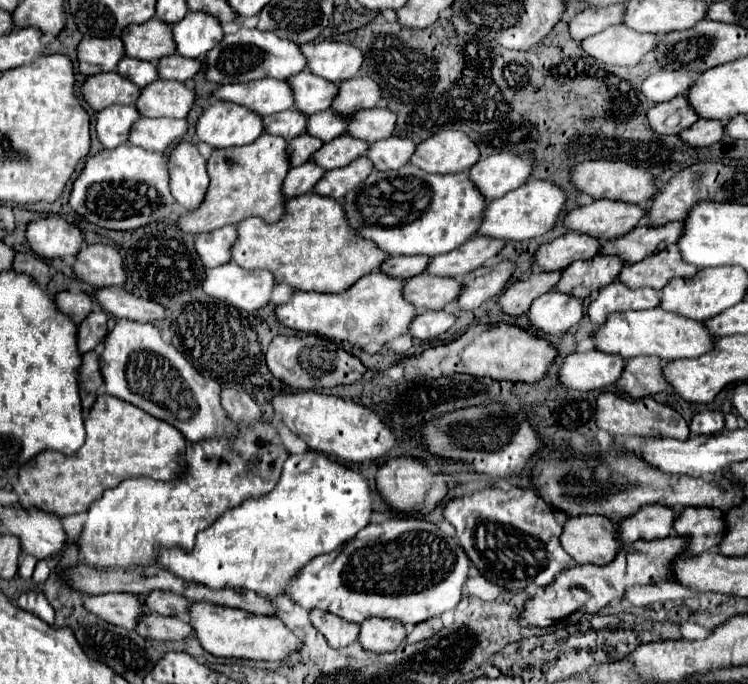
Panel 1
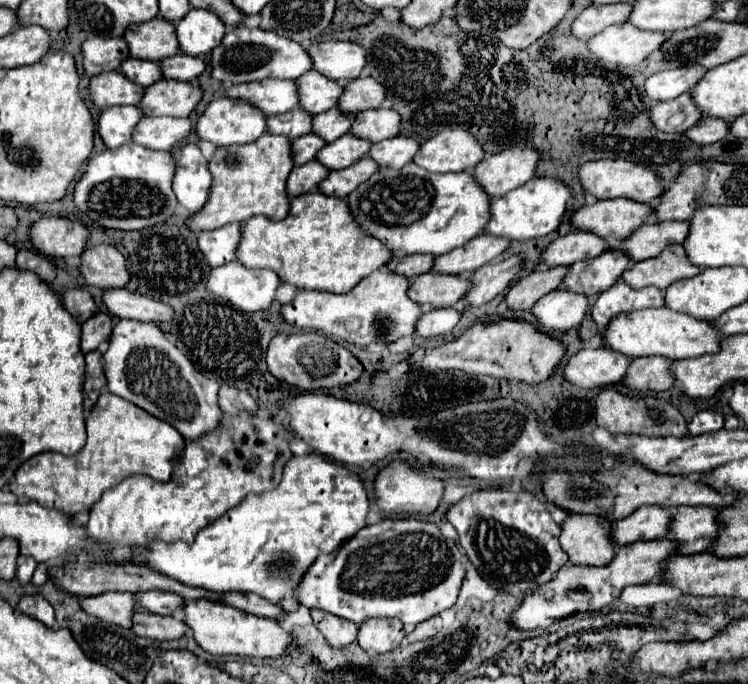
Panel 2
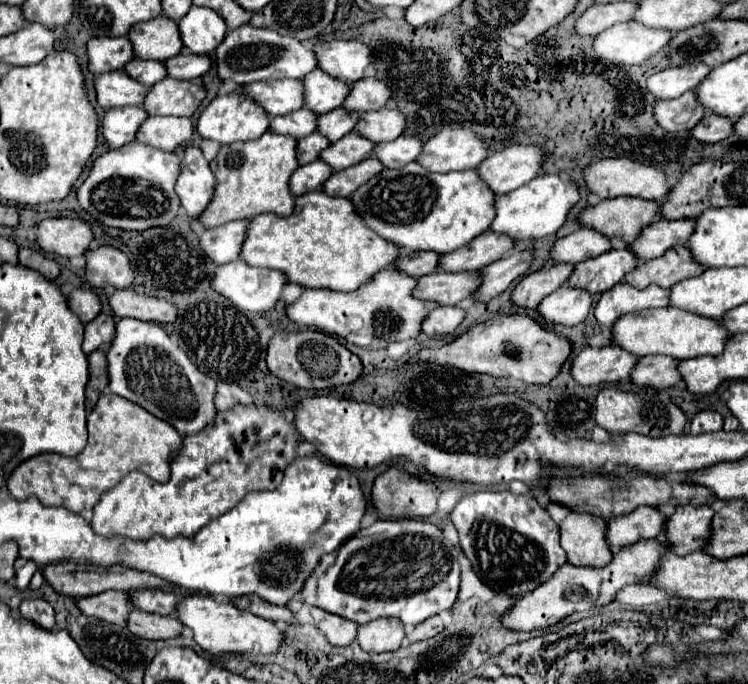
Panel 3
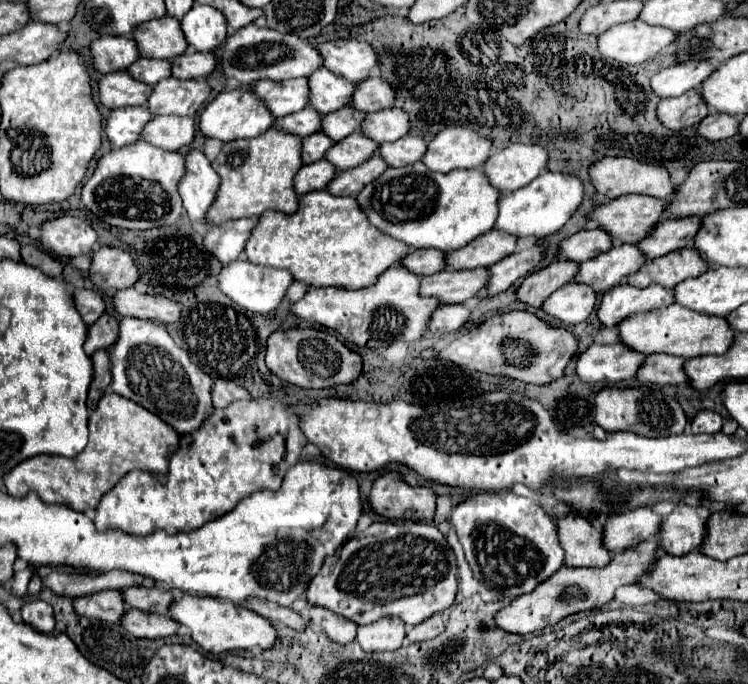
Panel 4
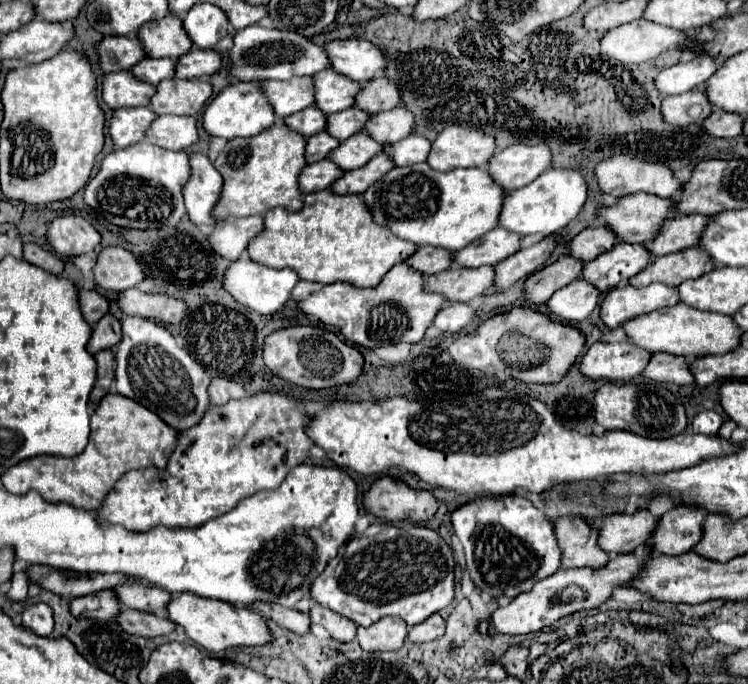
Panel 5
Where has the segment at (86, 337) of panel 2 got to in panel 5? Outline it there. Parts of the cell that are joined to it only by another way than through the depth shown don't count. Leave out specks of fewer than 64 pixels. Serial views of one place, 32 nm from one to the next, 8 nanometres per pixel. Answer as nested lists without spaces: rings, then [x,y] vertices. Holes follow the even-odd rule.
[[[106,314],[94,324],[92,336],[86,344],[86,350],[90,354],[94,354],[94,352],[100,352],[100,350],[106,350],[106,348],[114,348],[118,344],[118,338],[122,338],[120,322],[112,314]]]

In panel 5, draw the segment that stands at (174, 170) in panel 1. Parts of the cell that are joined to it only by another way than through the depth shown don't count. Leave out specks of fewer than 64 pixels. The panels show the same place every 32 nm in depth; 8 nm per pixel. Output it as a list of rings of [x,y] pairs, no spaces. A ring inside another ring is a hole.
[[[204,154],[190,156],[190,178],[182,186],[186,212],[194,224],[210,224],[216,220],[210,216],[222,190],[222,176]]]

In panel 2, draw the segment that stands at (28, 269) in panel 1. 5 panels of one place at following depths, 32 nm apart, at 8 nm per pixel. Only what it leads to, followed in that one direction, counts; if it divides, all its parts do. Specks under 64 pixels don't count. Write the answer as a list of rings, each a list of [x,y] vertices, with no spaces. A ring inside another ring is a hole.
[[[20,250],[18,256],[16,256],[16,268],[20,270],[30,270],[34,272],[42,282],[52,282],[54,276],[56,276],[56,270],[54,270],[54,264],[46,258],[46,256],[40,256],[38,252],[34,250]]]

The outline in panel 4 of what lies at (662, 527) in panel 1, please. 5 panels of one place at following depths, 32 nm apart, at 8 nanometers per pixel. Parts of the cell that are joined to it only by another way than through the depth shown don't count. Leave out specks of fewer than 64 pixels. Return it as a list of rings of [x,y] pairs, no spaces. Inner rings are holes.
[[[638,506],[630,512],[612,514],[604,522],[604,544],[610,552],[622,552],[642,540],[656,538],[662,516],[654,514],[650,506]]]

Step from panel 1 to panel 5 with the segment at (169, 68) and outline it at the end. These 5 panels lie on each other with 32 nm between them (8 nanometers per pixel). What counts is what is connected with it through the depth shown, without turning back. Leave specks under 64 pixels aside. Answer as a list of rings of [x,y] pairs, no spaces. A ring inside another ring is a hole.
[[[192,48],[176,60],[176,78],[202,78],[214,74],[222,66],[222,56],[216,50],[198,52]]]

